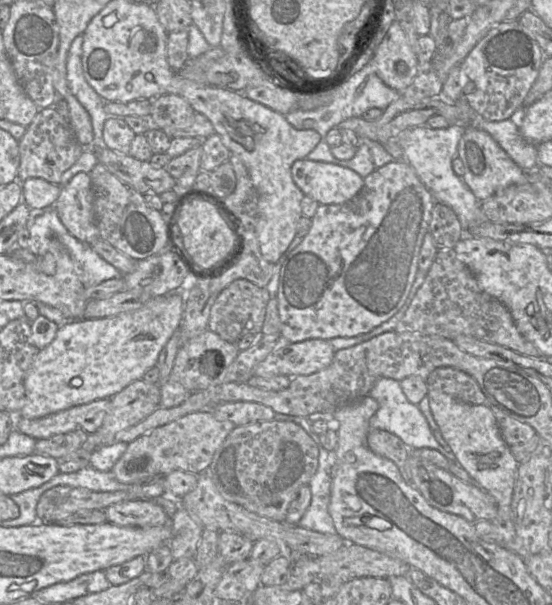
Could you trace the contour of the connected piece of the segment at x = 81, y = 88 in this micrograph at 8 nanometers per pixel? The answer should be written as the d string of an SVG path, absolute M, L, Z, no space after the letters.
M83 36L71 42L66 59L66 77L70 92L88 112L93 129L92 147L107 148L103 140L103 127L109 114L105 111L106 101L87 83L82 67Z

